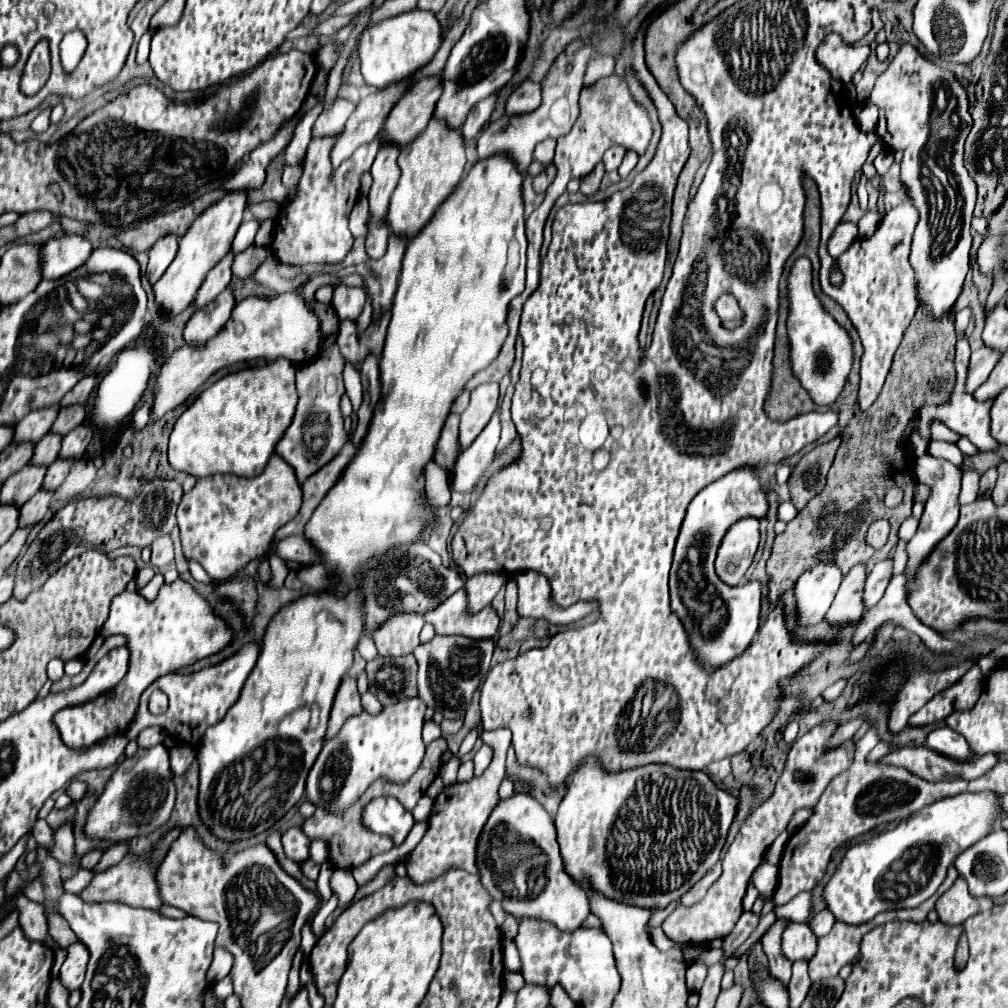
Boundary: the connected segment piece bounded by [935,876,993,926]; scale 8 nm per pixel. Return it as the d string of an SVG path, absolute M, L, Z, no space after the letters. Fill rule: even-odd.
M959 876L955 884L937 900L935 910L939 914L939 920L943 924L959 924L967 920L969 916L989 910L993 906L993 900L989 896L971 896L969 888L965 884L965 878Z

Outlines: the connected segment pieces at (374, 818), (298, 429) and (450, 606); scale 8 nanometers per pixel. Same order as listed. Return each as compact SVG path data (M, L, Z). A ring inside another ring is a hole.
M375 798L363 810L363 824L377 832L389 836L395 846L405 842L405 836L413 828L413 814L405 810L395 798Z
M335 342L326 352L326 360L313 360L297 366L299 404L297 404L293 422L287 428L285 436L279 440L275 452L295 468L299 482L305 480L305 476L311 476L313 472L317 472L317 468L321 468L323 464L327 464L347 442L347 432L343 428L343 416L339 410L339 400L345 392L343 366L345 366L345 360L339 354L339 348Z
M465 588L457 590L433 612L425 614L437 634L459 634L467 638L493 638L499 630L499 616L493 606L485 606L479 612L469 612Z

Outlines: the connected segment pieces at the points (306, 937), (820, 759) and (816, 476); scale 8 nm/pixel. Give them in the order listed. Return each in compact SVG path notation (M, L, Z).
M307 922L305 928L303 928L303 940L301 940L301 950L305 952L305 956L313 950L315 942L317 942L317 938L315 938L313 932L311 932L311 922Z
M827 718L821 724L817 724L815 728L811 728L805 736L801 736L799 740L793 742L787 760L785 760L785 768L783 774L779 776L773 794L761 804L757 806L751 816L743 822L739 834L735 836L733 844L727 848L723 862L723 872L721 876L711 884L711 888L707 890L707 896L693 904L693 906L683 906L679 904L663 922L663 932L667 934L667 938L681 940L681 942L709 942L717 936L727 936L733 932L743 906L741 900L745 896L747 890L747 882L751 878L751 874L755 872L755 868L759 866L767 846L781 834L787 830L789 820L793 818L793 814L801 808L813 808L821 796L821 792L825 790L825 786L841 772L845 772L851 764L853 764L853 756L855 756L855 740L849 738L845 740L839 748L831 748L827 750L827 742L831 740L831 736L835 734L835 730L839 728L839 722Z
M839 436L833 438L827 444L821 444L807 452L799 464L793 468L791 478L789 478L789 492L791 492L791 502L797 510L803 510L805 504L823 490L825 486L825 476L829 472L829 466L833 462L833 456L839 448Z

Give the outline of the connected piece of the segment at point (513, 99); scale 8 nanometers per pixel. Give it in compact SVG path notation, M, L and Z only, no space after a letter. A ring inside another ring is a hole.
M525 80L521 82L513 92L511 96L507 98L507 104L505 104L505 114L507 116L513 116L513 114L525 114L533 108L537 108L541 104L541 86L531 80Z

